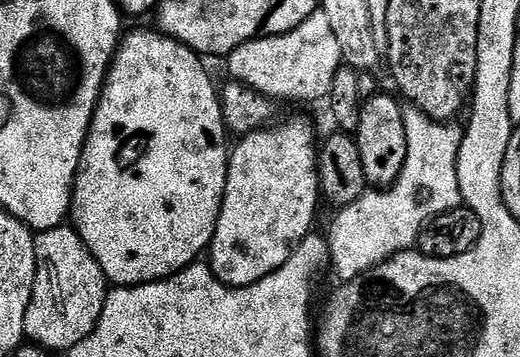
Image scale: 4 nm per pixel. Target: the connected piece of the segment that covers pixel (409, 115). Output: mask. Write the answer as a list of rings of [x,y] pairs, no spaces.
[[[404,106],[402,120],[406,124],[406,164],[402,168],[400,178],[394,185],[380,189],[365,189],[364,195],[354,204],[341,206],[335,211],[336,219],[332,222],[330,235],[331,257],[330,266],[336,269],[341,283],[355,283],[363,279],[363,274],[371,275],[377,266],[388,261],[396,254],[413,249],[419,243],[420,233],[426,225],[425,220],[431,220],[451,210],[461,209],[458,184],[458,152],[462,135],[461,127],[447,122],[435,122],[430,116],[423,114],[416,106]]]

